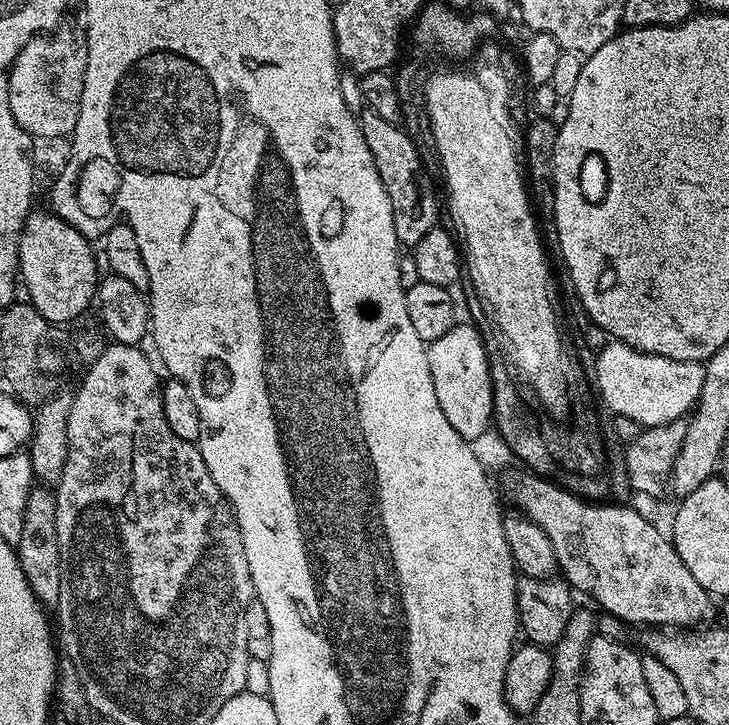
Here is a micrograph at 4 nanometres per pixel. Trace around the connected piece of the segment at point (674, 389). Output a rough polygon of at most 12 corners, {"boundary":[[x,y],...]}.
{"boundary":[[620,340],[596,356],[609,413],[641,429],[695,409],[704,364]]}

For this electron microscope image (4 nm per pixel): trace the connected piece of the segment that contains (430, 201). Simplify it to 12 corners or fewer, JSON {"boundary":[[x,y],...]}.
{"boundary":[[359,113],[390,194],[394,234],[415,246],[437,227],[436,192],[417,141]]}

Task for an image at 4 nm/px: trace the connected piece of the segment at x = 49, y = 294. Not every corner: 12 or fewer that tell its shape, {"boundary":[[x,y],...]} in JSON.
{"boundary":[[51,210],[16,246],[32,307],[53,326],[93,307],[98,256]]}

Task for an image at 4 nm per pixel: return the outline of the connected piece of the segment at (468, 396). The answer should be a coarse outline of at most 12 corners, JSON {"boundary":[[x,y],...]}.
{"boundary":[[453,324],[427,345],[438,406],[464,440],[493,423],[479,330]]}

